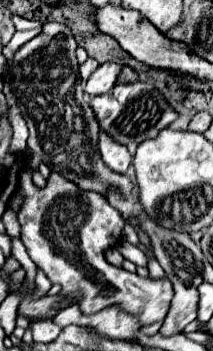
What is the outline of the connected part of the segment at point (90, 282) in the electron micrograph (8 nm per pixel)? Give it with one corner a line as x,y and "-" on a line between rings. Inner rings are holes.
31,172
21,174
21,194
25,194
23,208
19,212
21,240
31,260
47,274
51,282
63,286
63,292
83,290
79,302
83,314
95,314
107,306
121,306
123,310
139,316
142,326
155,320
163,320
174,296
169,280
151,280
107,264
103,252
117,244
125,220
109,206
105,196
97,192
83,192
57,172
47,180
45,188
37,188
31,182
-
47,216
47,222
45,222

